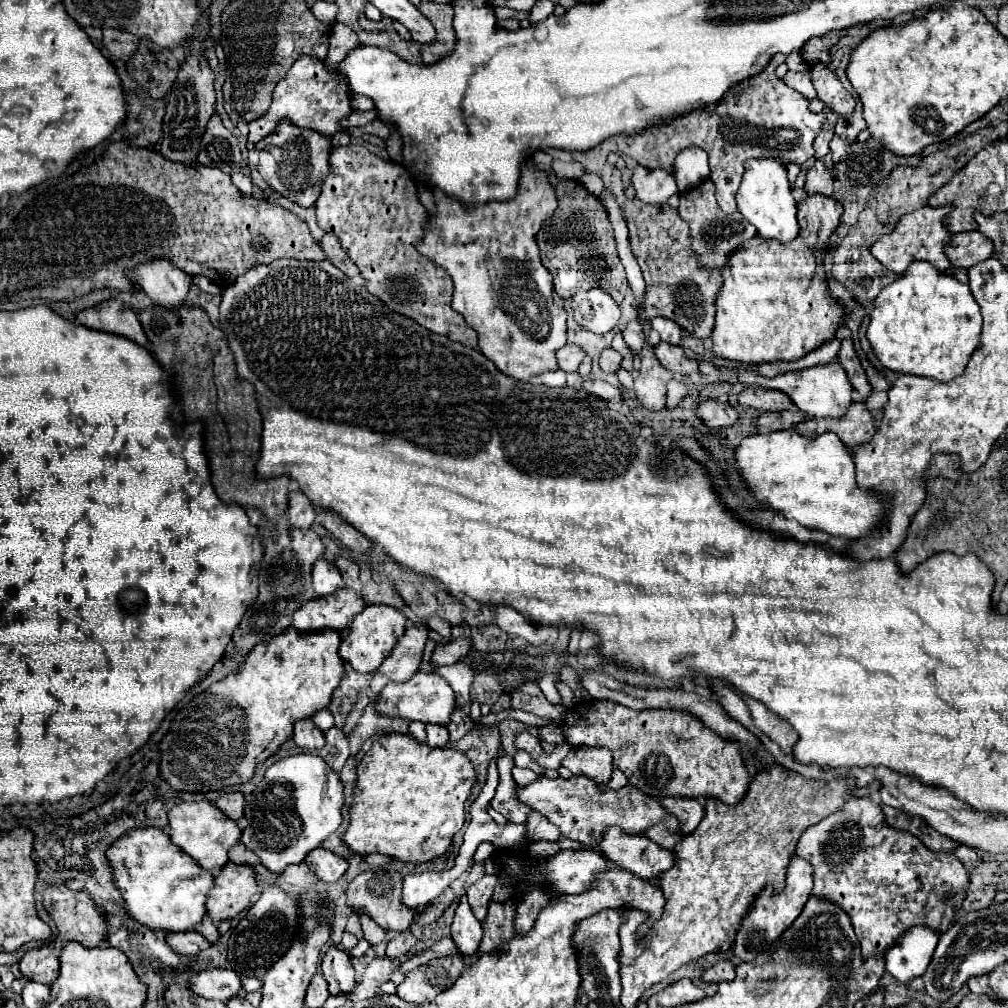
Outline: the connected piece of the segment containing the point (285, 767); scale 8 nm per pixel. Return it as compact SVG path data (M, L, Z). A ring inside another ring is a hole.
M301 753L281 759L267 767L265 777L257 783L255 791L251 793L245 805L245 819L249 821L249 825L243 829L241 841L259 857L259 861L269 871L283 871L291 863L301 863L311 849L319 847L333 831L339 829L339 825L343 823L341 817L343 805L345 805L343 781L331 767L327 767L327 763L319 755Z

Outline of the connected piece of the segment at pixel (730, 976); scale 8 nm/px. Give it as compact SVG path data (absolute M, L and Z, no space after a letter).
M719 961L717 965L713 965L711 969L707 969L701 975L703 981L711 981L711 983L721 983L721 981L733 981L735 979L735 965L731 961Z

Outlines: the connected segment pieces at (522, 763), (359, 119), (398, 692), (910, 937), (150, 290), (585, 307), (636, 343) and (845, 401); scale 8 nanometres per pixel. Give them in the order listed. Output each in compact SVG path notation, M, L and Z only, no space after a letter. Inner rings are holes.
M517 751L517 755L515 755L515 765L517 767L529 767L529 769L533 769L537 775L543 775L543 767L539 767L525 751Z
M371 109L371 111L353 111L353 115L349 115L349 119L345 119L345 121L341 121L341 125L343 127L355 127L355 125L367 125L367 123L371 123L373 119L377 117L377 113Z
M417 671L417 675L413 675L405 683L387 683L377 699L379 713L391 715L391 717L401 717L407 721L421 721L421 723L445 725L445 723L449 723L453 709L455 709L453 707L453 689L435 671L433 673Z
M913 927L911 931L905 931L885 955L887 971L899 983L907 983L913 977L923 975L937 947L937 941L939 933L929 931L927 927Z
M153 261L149 265L137 267L133 275L129 275L141 289L153 299L153 303L163 307L181 307L189 295L191 277L169 261Z
M601 289L577 291L571 303L575 319L593 333L609 333L617 327L621 311L619 305Z
M633 321L629 323L625 329L623 329L623 335L625 335L625 341L629 347L633 347L635 353L641 353L643 345L645 345L645 333L643 333L643 327L639 321Z
M839 363L815 365L815 367L809 367L809 369L779 375L775 379L761 377L761 375L757 375L753 371L745 371L745 369L733 369L733 371L735 371L735 375L737 375L737 379L743 387L753 385L753 387L767 387L767 389L785 391L807 417L841 417L841 415L845 415L845 411L853 403L853 397L851 397L853 385L849 383L849 377L845 375L845 369Z

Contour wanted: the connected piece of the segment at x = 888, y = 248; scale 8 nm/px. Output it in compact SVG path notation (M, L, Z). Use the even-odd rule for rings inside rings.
M945 205L945 207L921 207L913 213L907 213L899 219L899 223L895 225L895 229L881 237L875 245L873 245L873 257L877 261L881 261L889 271L903 275L905 269L909 267L909 263L913 259L923 259L929 261L933 267L937 267L939 271L947 271L949 269L949 259L945 259L945 243L949 243L949 239L953 237L953 233L945 227L943 219L947 213L951 213L953 205Z

